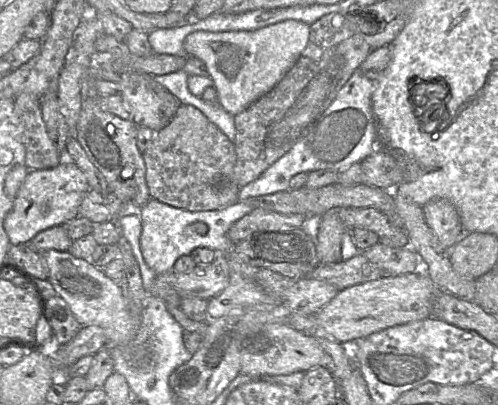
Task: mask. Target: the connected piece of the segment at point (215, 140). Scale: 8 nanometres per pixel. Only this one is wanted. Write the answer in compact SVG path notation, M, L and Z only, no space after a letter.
M181 103L173 119L155 133L143 159L152 199L191 212L222 209L239 201L240 187L233 174L236 162L234 143L189 104Z

